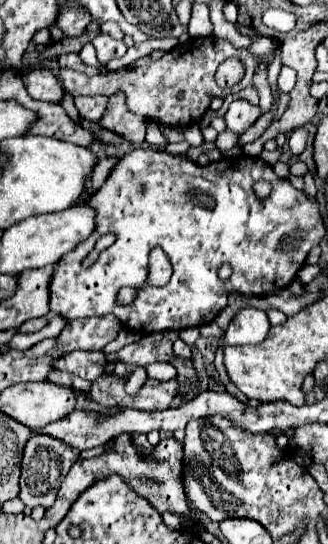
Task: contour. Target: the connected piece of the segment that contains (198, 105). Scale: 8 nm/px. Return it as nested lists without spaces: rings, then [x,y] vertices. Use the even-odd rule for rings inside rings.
[[[211,35],[211,37],[189,39],[187,43],[177,45],[175,49],[167,51],[157,61],[145,63],[145,59],[139,59],[131,67],[125,67],[125,69],[109,73],[109,75],[87,77],[87,75],[71,71],[71,69],[61,69],[59,77],[61,77],[65,91],[71,93],[73,97],[77,97],[77,95],[113,95],[117,91],[123,91],[127,95],[127,107],[133,113],[143,115],[143,117],[157,117],[161,123],[171,125],[171,127],[187,127],[187,125],[193,125],[203,115],[203,111],[205,111],[203,97],[209,93],[209,89],[211,89],[211,95],[225,97],[229,93],[251,87],[253,85],[251,77],[253,77],[255,65],[257,65],[257,61],[245,49],[237,49],[229,41],[217,39]],[[205,57],[211,57],[211,65],[205,61]],[[231,57],[237,57],[243,61],[245,75],[235,87],[221,89],[215,83],[215,71],[225,59],[231,59]],[[179,93],[183,93],[183,107],[181,109],[179,109],[179,99],[177,99]]]

